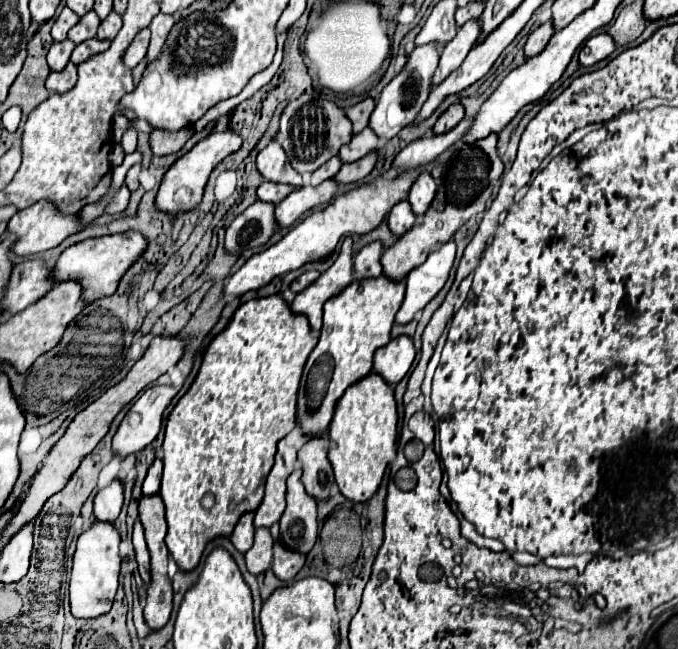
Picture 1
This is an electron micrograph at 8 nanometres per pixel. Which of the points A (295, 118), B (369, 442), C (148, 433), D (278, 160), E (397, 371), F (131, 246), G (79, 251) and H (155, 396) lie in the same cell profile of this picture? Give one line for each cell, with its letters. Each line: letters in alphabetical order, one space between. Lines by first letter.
A
B
C H
D
E
F G

